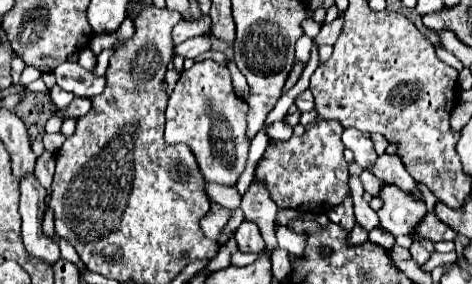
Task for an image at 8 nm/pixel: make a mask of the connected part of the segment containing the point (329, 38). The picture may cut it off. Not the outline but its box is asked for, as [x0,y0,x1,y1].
[313,16,343,46]

